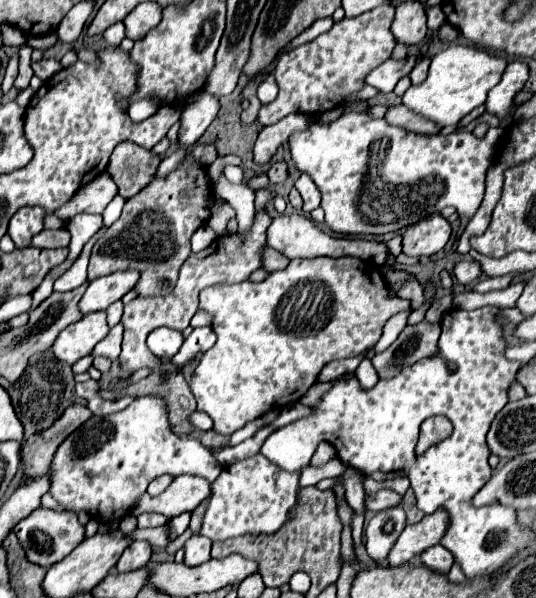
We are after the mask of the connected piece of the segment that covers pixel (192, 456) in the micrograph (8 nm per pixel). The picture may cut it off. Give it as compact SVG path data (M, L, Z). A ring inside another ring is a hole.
M140 396L122 412L106 418L92 416L60 444L50 466L50 494L64 504L66 510L86 510L98 522L112 524L128 512L154 478L162 474L196 474L212 482L220 470L222 464L208 448L198 440L178 438L170 430L168 404L164 398Z

